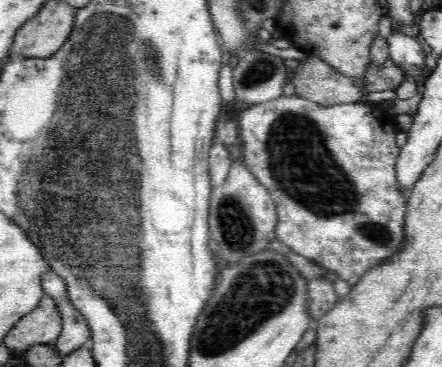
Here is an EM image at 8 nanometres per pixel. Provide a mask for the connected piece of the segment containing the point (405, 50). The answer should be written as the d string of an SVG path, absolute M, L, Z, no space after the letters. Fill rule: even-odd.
M394 27L388 43L389 57L406 73L406 77L415 78L417 81L422 69L425 67L426 54L422 45L416 38L407 37L400 32L399 27Z

